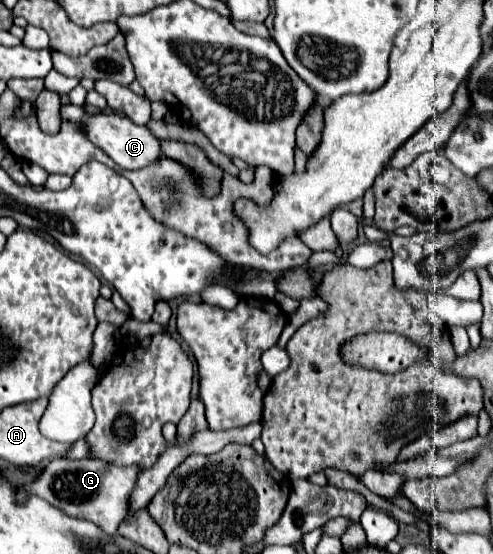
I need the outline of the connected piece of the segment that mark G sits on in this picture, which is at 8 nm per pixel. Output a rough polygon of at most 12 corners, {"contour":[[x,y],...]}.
{"contour":[[55,458],[19,490],[117,534],[139,466]]}

